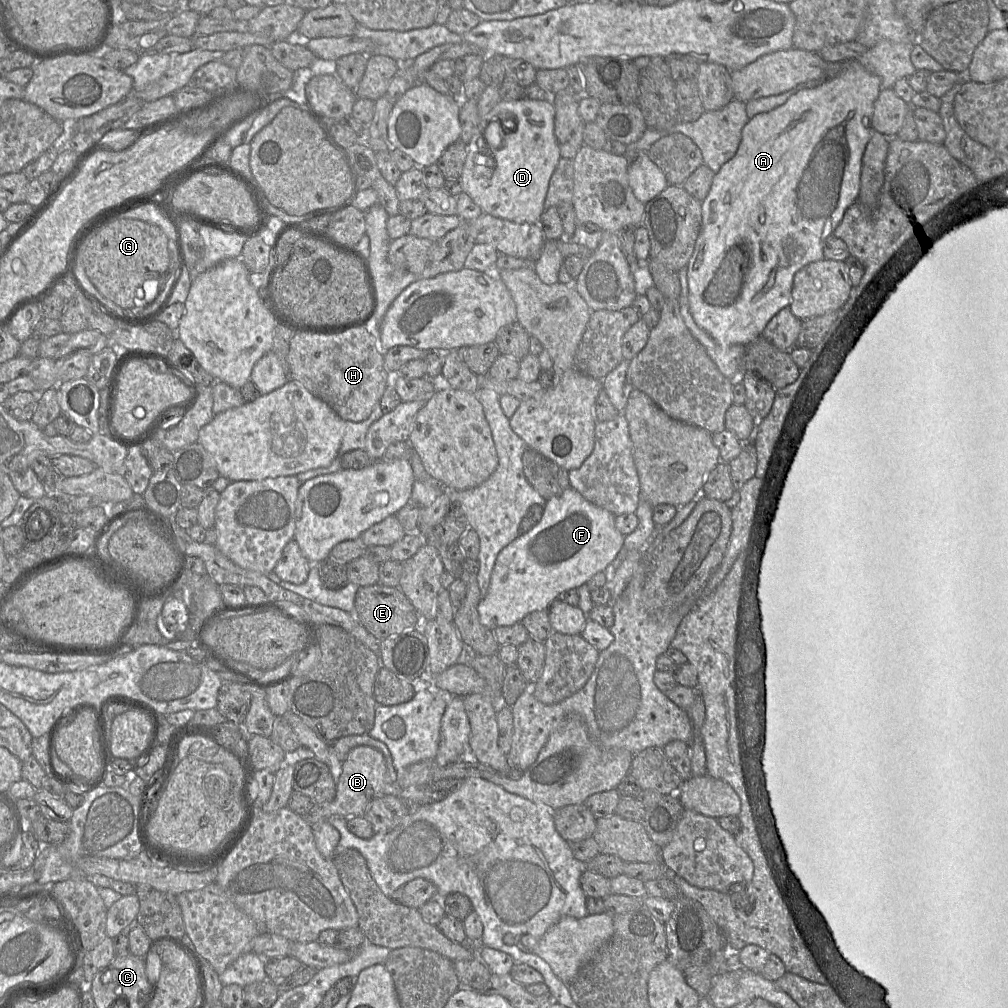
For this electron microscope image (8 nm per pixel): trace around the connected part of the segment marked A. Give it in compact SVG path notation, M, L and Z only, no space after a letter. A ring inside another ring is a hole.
M858 60L843 62L842 70L837 76L818 87L798 91L784 104L769 112L757 114L744 126L736 154L715 174L709 193L702 202L701 229L687 265L690 313L695 323L721 345L747 345L760 337L770 319L791 304L792 285L796 272L810 263L823 259L825 240L833 234L847 208L858 198L862 156L873 131L871 118L880 86L880 78L868 71Z

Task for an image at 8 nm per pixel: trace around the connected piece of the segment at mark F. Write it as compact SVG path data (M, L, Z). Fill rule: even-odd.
M571 487L566 489L560 495L548 499L544 507L544 513L542 515L541 521L532 530L524 535L518 536L499 552L491 573L488 591L478 603L480 623L490 630L494 630L495 628L501 626L511 626L515 623L521 623L522 619L529 613L538 610L546 610L548 606L558 598L561 592L571 588L578 588L582 584L586 583L596 573L605 571L616 559L617 555L623 547L623 541L625 538L625 536L623 536L615 527L615 517L616 516L612 515L609 511L597 507L587 501L578 491Z

